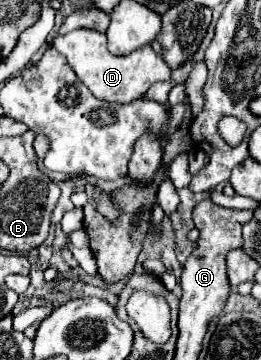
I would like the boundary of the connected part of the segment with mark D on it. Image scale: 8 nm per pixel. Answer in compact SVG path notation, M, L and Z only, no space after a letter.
M75 29L67 35L55 37L51 45L67 57L79 81L87 85L97 99L129 103L133 99L143 97L153 83L171 77L169 65L151 49L151 45L143 45L143 49L135 49L135 53L129 53L125 57L115 57L107 51L107 37L99 31Z

